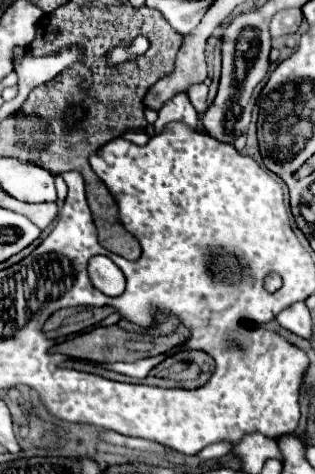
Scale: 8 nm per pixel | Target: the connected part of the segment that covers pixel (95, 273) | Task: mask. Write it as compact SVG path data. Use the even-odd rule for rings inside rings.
M104 255L90 259L88 277L90 277L92 285L108 297L118 297L124 293L124 287L126 287L124 273Z

